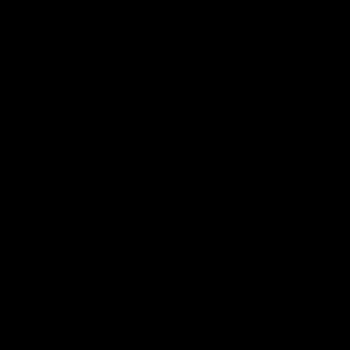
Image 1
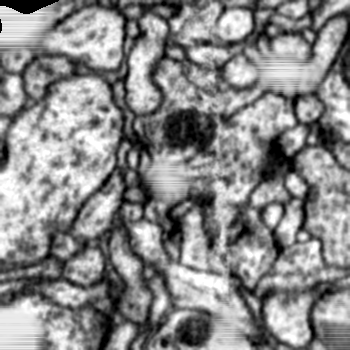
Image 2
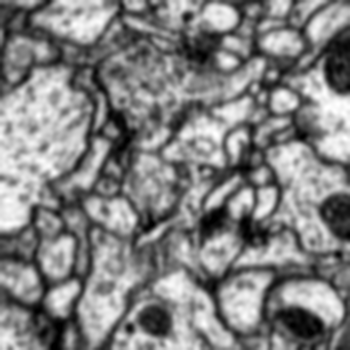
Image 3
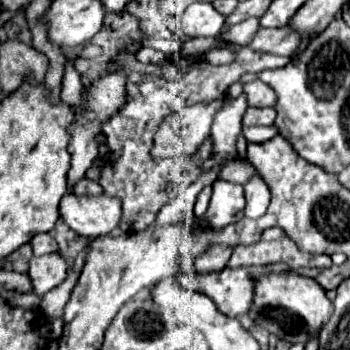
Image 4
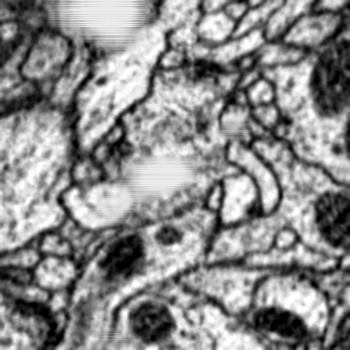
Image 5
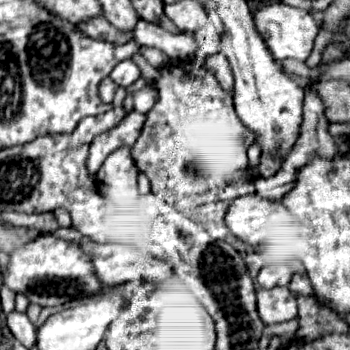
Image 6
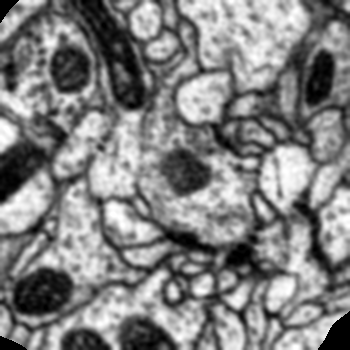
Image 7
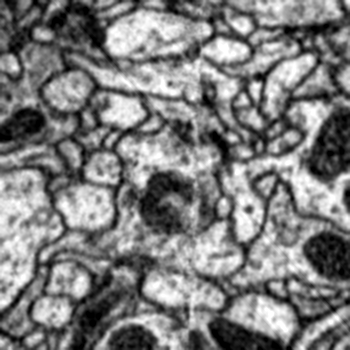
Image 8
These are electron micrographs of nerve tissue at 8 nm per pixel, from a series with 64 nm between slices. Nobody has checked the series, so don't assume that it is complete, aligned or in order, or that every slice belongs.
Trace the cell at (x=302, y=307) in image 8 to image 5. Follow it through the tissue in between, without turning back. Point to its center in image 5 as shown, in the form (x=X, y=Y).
(x=333, y=284)

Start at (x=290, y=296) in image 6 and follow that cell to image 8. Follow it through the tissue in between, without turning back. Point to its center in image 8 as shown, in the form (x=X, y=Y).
(x=54, y=312)

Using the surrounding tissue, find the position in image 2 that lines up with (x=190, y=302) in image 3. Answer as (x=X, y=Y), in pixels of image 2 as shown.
(x=227, y=309)

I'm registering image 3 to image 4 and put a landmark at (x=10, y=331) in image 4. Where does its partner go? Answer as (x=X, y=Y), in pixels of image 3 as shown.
(x=9, y=340)

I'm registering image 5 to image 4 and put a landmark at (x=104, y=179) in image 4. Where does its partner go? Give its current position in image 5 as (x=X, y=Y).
(x=114, y=167)

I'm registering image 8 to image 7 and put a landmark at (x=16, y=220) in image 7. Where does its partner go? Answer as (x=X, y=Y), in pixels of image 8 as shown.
(x=289, y=320)

